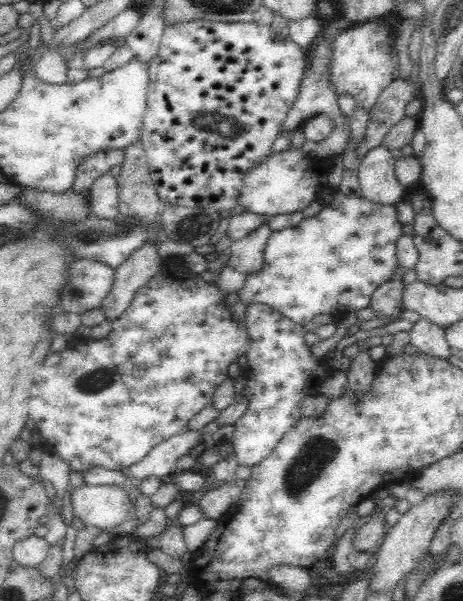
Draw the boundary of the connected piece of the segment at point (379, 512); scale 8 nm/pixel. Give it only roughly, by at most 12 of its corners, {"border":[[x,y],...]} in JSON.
{"border":[[385,508],[355,530],[353,548],[374,554],[388,528]]}

